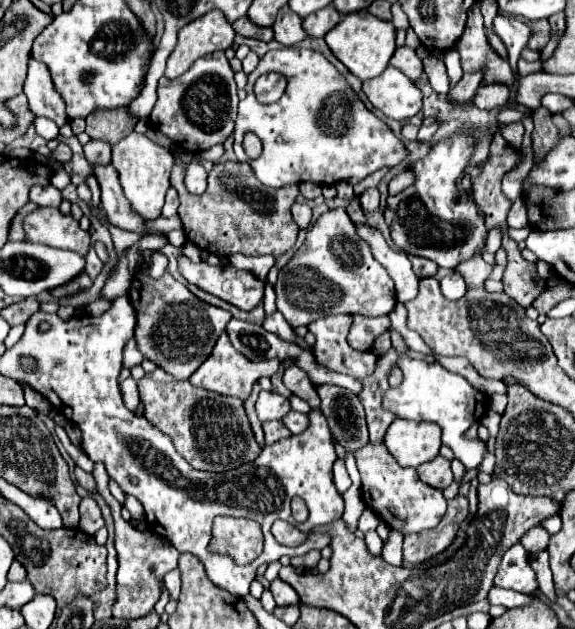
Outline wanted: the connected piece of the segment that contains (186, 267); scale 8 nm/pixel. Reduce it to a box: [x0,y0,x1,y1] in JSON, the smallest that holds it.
[178,254,264,310]

